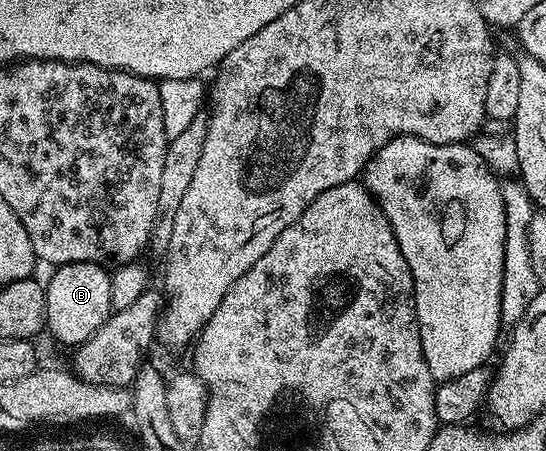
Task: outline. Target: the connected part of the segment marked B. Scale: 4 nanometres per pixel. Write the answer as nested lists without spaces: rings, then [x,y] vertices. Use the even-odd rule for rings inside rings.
[[[92,261],[60,265],[51,278],[46,278],[45,307],[47,308],[46,328],[63,345],[78,347],[99,330],[112,315],[111,274],[104,266]]]

